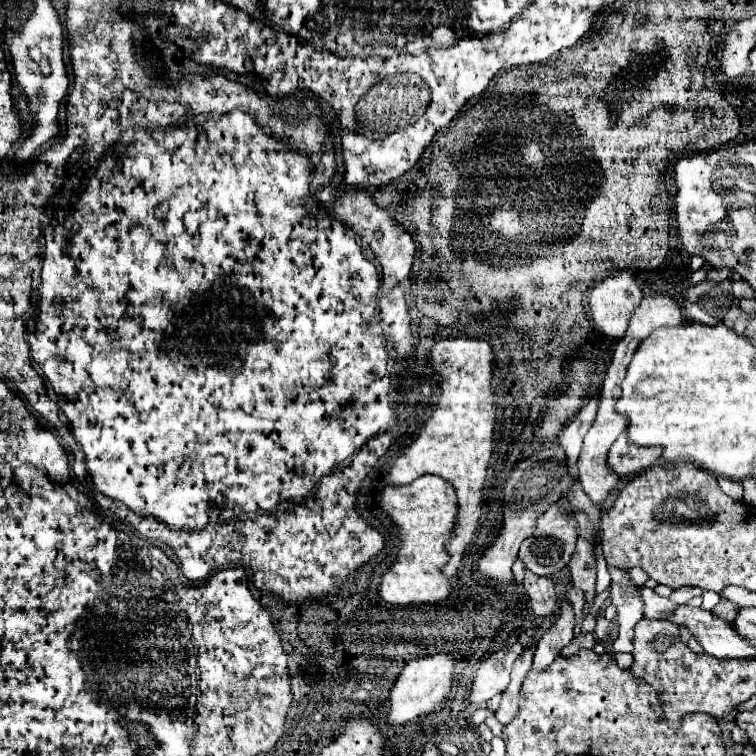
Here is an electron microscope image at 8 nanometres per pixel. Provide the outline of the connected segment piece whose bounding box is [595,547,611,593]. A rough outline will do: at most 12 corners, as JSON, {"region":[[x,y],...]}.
{"region":[[597,547],[597,593],[611,585],[607,563]]}

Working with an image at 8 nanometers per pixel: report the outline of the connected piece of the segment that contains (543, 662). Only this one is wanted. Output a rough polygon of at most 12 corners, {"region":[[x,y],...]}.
{"region":[[569,619],[557,623],[537,643],[533,671],[539,673],[573,639]]}

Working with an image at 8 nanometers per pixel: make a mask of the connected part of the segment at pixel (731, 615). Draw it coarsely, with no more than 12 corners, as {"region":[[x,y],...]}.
{"region":[[721,601],[713,607],[711,613],[731,623],[739,613],[739,605]]}

